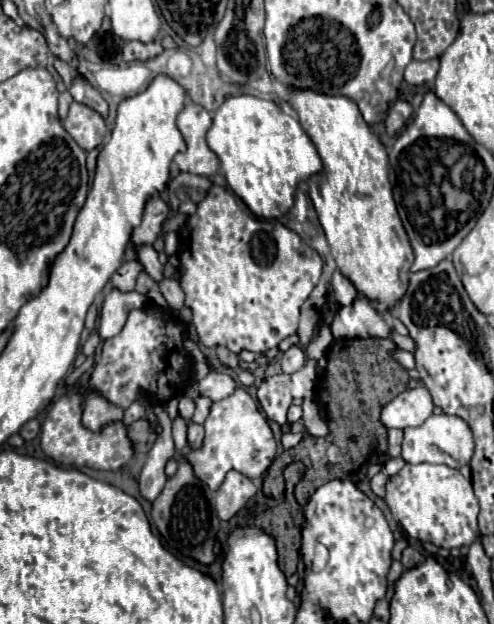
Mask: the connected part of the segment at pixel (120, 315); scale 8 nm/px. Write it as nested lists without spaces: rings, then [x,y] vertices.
[[[112,288],[106,298],[104,306],[100,312],[100,324],[98,324],[98,334],[102,340],[112,338],[118,334],[128,318],[130,308],[144,308],[146,306],[146,296],[132,290],[132,292],[120,292],[118,288]]]

